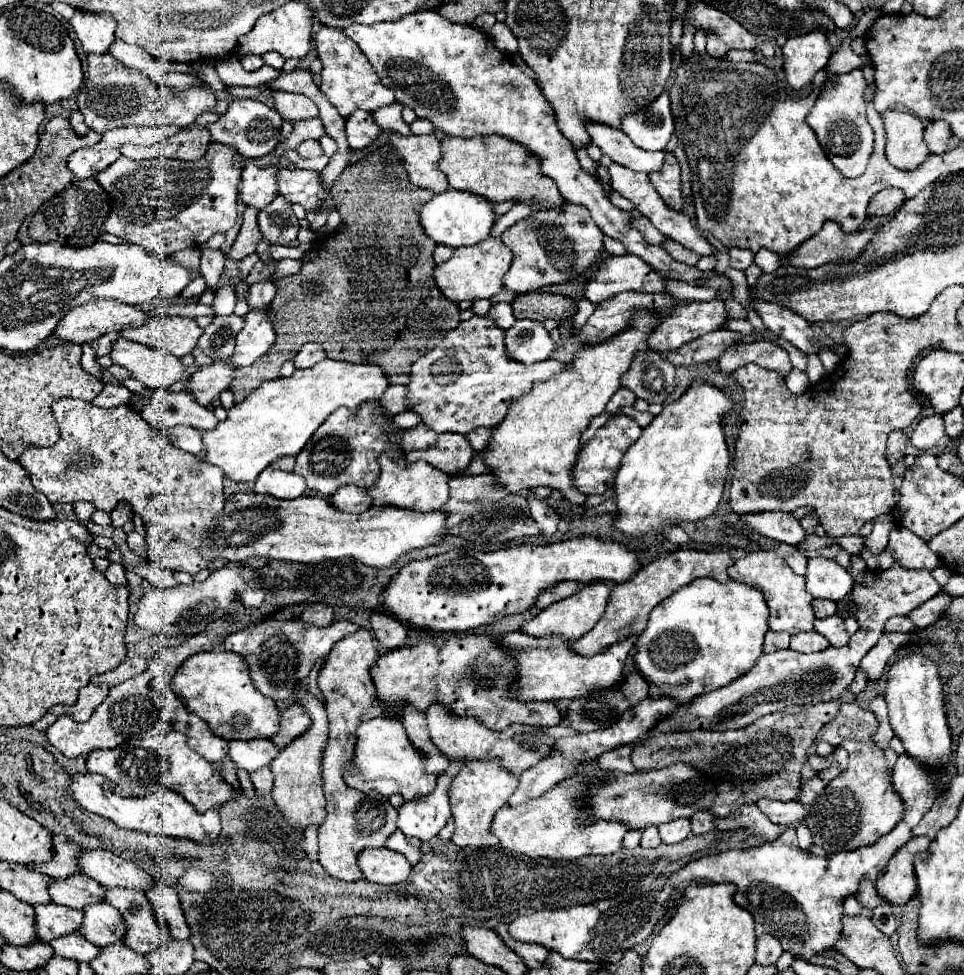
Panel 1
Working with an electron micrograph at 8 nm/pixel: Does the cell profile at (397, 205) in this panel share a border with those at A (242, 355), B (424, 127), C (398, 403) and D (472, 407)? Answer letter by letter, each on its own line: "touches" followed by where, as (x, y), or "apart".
A: touches (269, 347)
B: apart
C: touches (398, 383)
D: touches (428, 350)

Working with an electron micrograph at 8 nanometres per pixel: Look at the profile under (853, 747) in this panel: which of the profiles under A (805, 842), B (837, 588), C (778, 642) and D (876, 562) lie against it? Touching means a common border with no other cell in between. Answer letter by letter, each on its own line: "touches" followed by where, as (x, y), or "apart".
A: touches (810, 831)
B: apart
C: apart
D: apart

